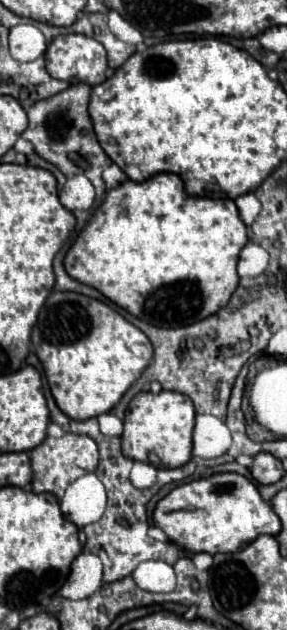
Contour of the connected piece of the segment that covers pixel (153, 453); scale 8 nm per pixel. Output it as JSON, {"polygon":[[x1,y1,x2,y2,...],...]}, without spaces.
{"polygon":[[161,391,157,395,153,393,137,393,127,411,125,411,125,431,121,435,121,447,123,455,131,457,135,461,145,461,145,463,155,463,159,467,181,467,191,459,191,445,193,445,193,425,195,425,195,407,187,395,177,393,177,391]]}

